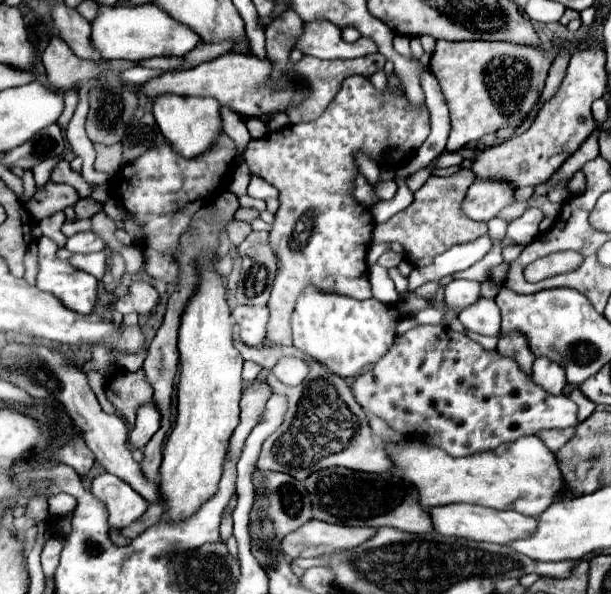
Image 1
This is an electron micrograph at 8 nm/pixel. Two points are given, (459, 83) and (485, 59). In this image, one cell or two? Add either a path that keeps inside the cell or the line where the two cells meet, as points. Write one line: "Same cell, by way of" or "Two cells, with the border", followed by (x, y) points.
Same cell, by way of (467, 67)

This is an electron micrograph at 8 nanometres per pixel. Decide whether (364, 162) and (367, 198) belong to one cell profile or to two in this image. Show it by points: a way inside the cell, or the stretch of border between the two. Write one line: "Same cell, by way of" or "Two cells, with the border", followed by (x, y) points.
Two cells, with the border (361, 174), (365, 176), (367, 182), (374, 188)

